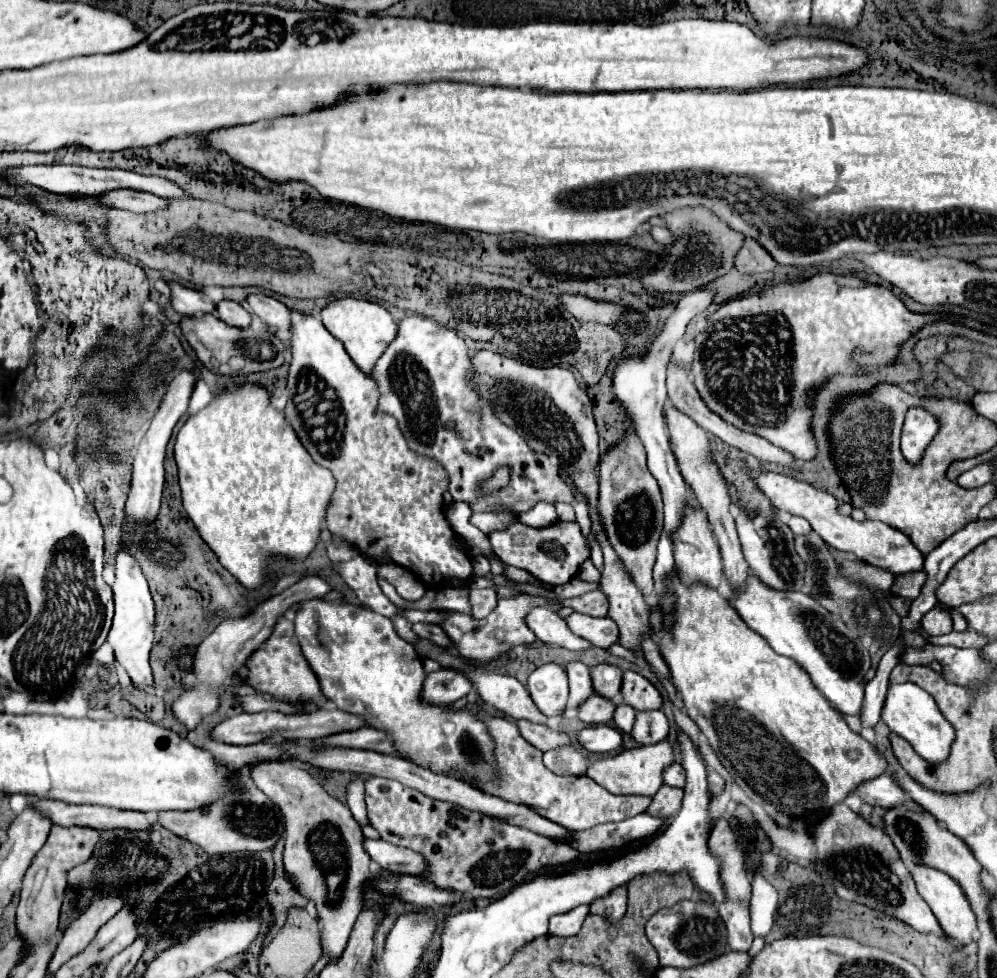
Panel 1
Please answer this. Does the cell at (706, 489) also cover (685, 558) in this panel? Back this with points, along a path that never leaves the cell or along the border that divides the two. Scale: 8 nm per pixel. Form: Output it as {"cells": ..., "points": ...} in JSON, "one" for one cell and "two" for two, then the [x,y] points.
{"cells":"two","points":[[697,505],[702,510],[704,510],[705,515],[707,515],[708,522],[710,523],[713,535],[716,537],[723,562],[723,575]]}

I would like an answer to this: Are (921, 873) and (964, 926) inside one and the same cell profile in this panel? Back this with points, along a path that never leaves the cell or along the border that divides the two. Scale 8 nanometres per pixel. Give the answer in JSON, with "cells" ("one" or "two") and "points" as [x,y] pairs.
{"cells":"one","points":[[928,884],[952,894]]}

